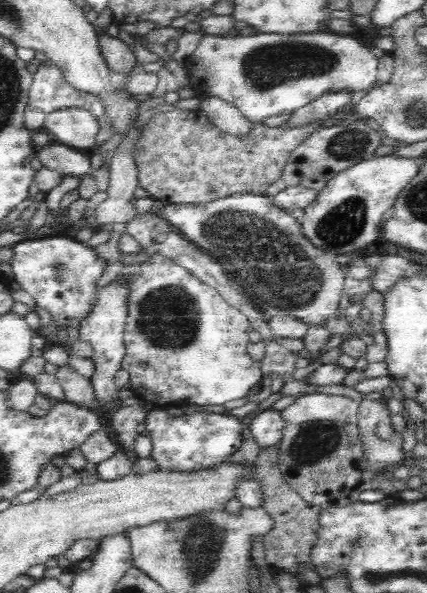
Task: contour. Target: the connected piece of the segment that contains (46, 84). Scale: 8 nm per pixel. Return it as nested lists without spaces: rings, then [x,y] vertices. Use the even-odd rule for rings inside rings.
[[[45,60],[39,62],[38,66],[29,91],[30,109],[43,111],[48,115],[60,109],[81,107],[90,111],[99,121],[105,117],[106,108],[100,97],[74,89],[54,63]]]

